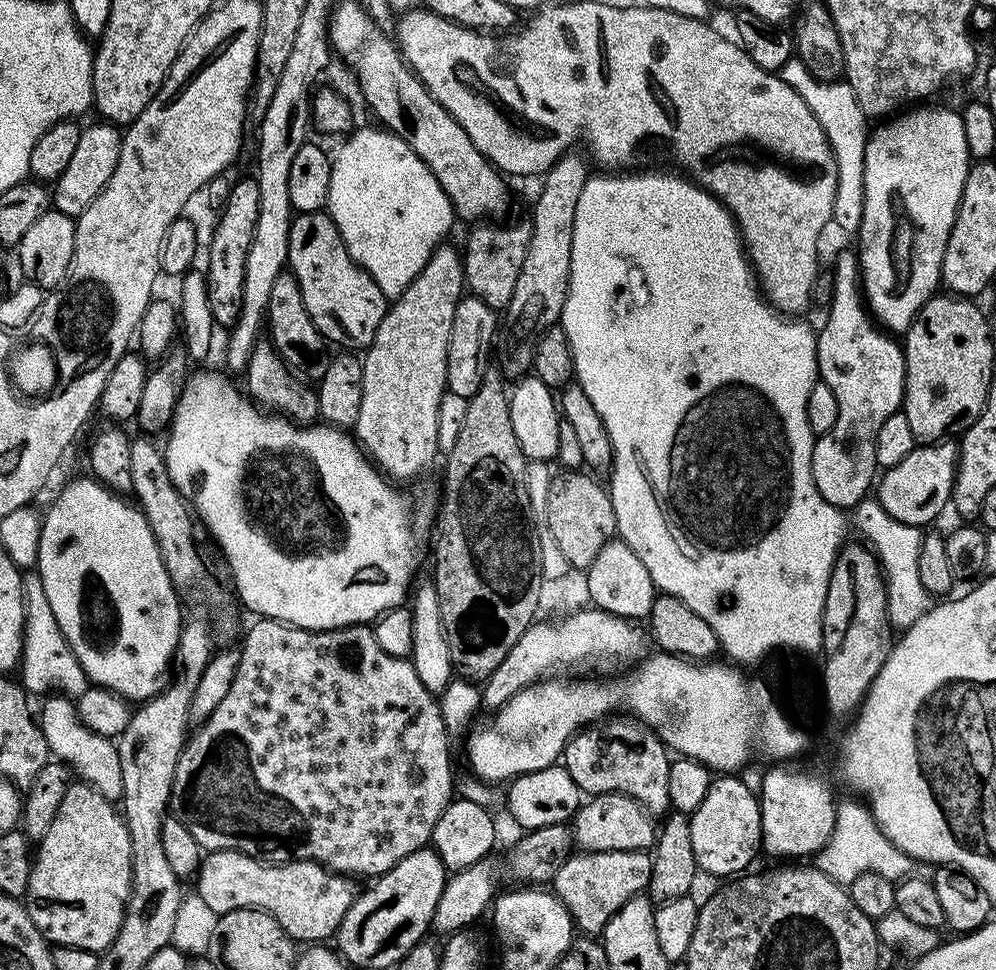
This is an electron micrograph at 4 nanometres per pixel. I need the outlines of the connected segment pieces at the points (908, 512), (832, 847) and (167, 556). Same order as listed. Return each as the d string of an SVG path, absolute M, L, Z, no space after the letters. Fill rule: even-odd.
M940 442L935 446L917 446L898 466L887 469L879 477L874 488L875 499L892 520L903 524L925 526L945 507L952 498L952 484L956 481L958 448L955 443Z
M851 798L839 805L836 828L832 831L832 838L822 851L814 857L815 867L820 868L834 882L850 886L854 878L863 872L882 874L882 878L893 882L908 879L909 876L933 880L936 877L936 868L931 864L917 862L907 856L878 826L878 822L872 817L871 811L857 799ZM860 803L860 804L858 804Z
M137 435L130 443L130 482L132 492L138 501L138 507L148 520L150 530L156 539L162 562L170 574L172 584L181 593L197 592L200 596L212 596L216 592L216 584L208 577L208 568L192 541L192 520L189 505L179 490L170 482L170 474L166 470L164 453L156 448L155 439L147 435Z

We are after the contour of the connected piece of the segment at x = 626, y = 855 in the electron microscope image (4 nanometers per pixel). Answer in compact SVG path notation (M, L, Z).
M647 851L580 852L565 860L556 872L551 887L568 907L572 923L581 933L600 934L608 919L632 896L639 896L651 882L652 859Z

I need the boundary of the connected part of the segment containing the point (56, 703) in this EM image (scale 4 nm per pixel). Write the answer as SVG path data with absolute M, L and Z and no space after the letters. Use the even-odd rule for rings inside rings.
M52 694L47 697L44 709L38 712L38 723L42 734L48 743L49 753L61 764L68 765L73 773L76 772L81 781L102 793L107 800L123 801L122 788L122 758L118 758L117 741L107 736L94 734L78 718L75 703L69 697Z

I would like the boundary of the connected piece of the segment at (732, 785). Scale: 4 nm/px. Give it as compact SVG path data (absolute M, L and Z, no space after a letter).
M720 774L713 779L702 806L691 812L689 826L694 858L701 873L732 878L751 869L748 867L755 862L756 855L761 855L764 835L760 801L739 775Z

